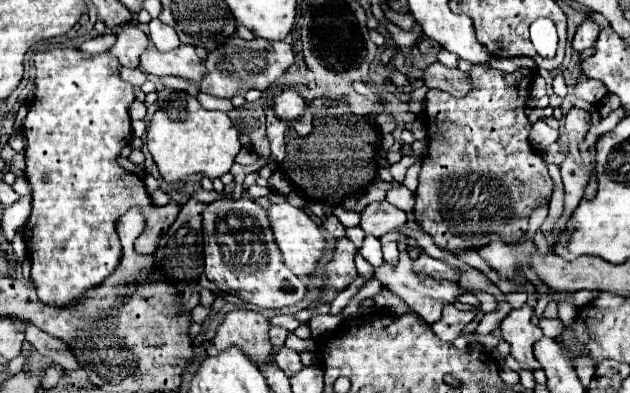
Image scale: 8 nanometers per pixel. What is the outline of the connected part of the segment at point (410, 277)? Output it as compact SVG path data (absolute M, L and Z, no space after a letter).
M400 253L400 261L396 267L384 263L382 267L376 269L376 279L380 279L392 293L396 293L398 297L402 297L428 325L440 321L442 317L442 309L444 305L450 305L450 303L456 303L458 297L462 295L460 287L456 281L436 281L436 279L426 279L422 281L414 271L412 271L412 259L408 257L408 253Z

